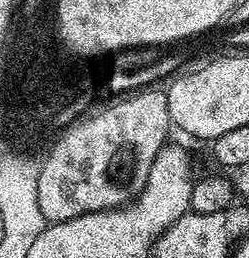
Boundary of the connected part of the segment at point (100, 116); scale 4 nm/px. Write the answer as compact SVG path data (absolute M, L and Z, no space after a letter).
M143 87L128 92L128 97L111 101L96 113L88 112L60 132L55 146L47 153L47 162L38 166L37 207L41 207L44 222L68 221L77 215L89 215L93 211L119 209L130 205L145 187L153 159L157 159L164 145L168 144L167 132L173 129L169 115L167 94L159 87Z

